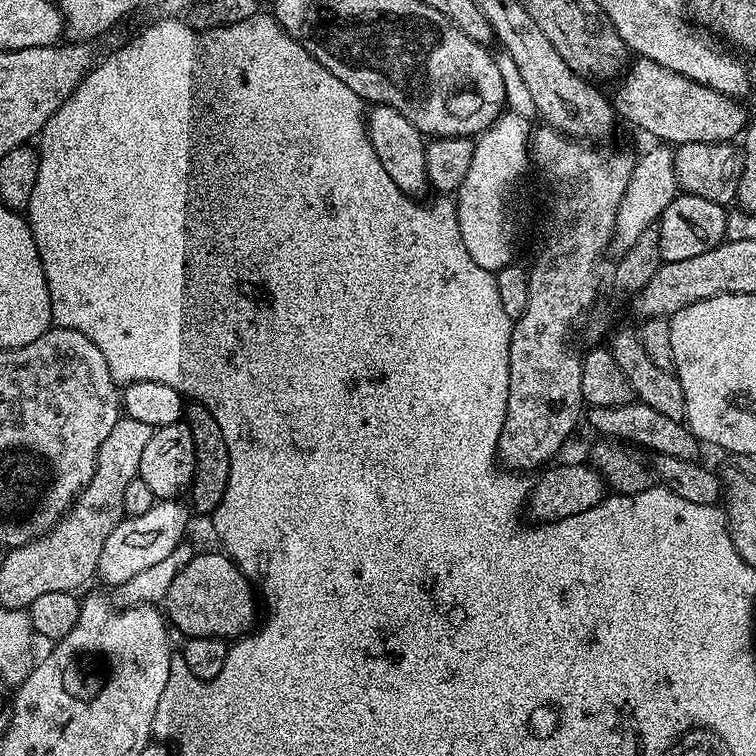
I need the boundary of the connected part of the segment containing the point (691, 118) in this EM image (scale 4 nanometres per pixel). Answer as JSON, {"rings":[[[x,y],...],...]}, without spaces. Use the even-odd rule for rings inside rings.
{"rings":[[[636,56],[620,78],[616,93],[610,96],[617,117],[637,124],[642,131],[657,136],[657,141],[672,146],[690,142],[732,142],[748,123],[749,113],[744,112],[739,99],[702,86],[666,66],[658,66],[658,62],[645,56]]]}

